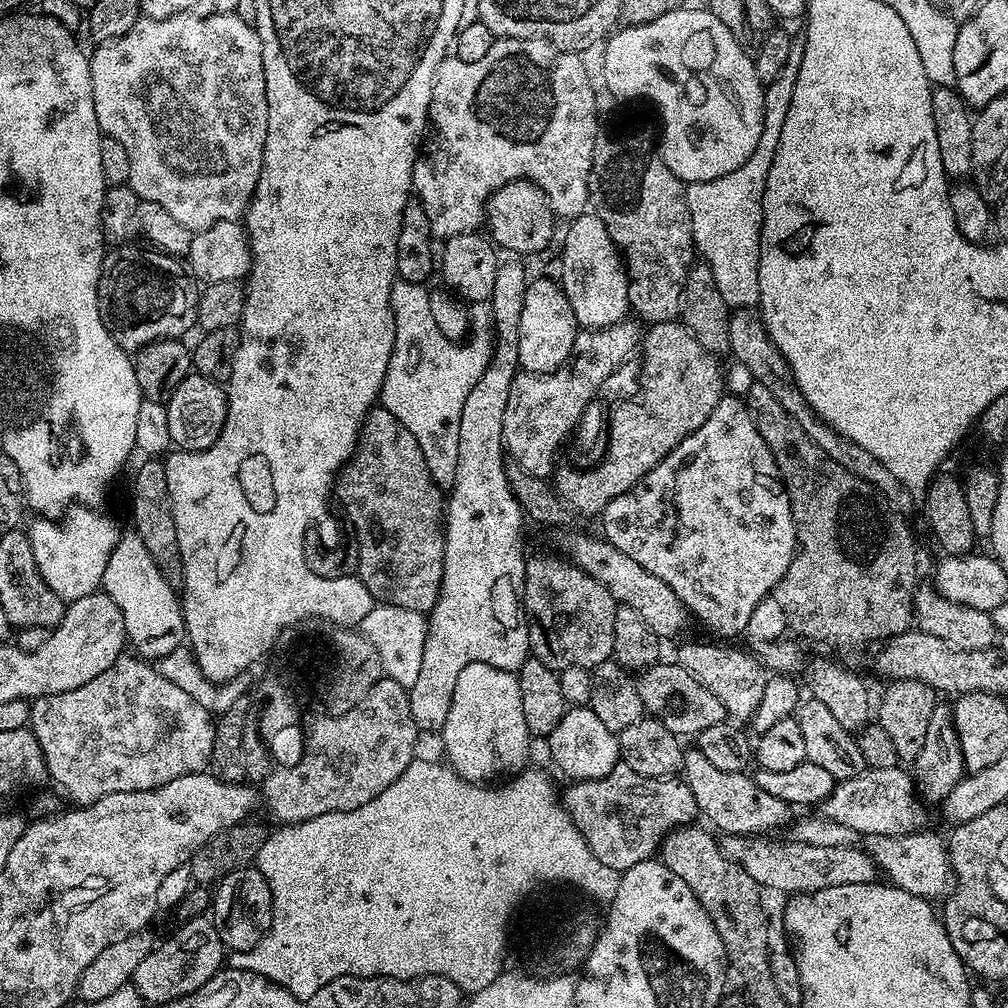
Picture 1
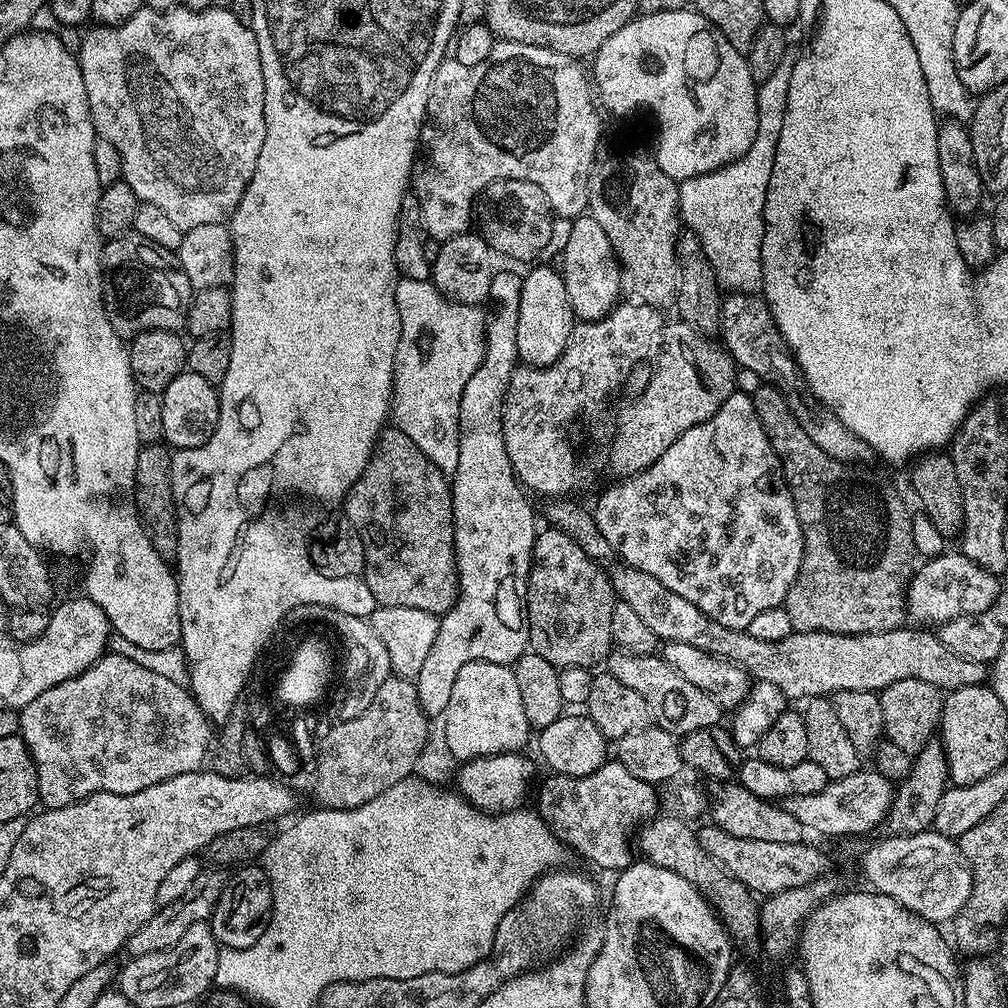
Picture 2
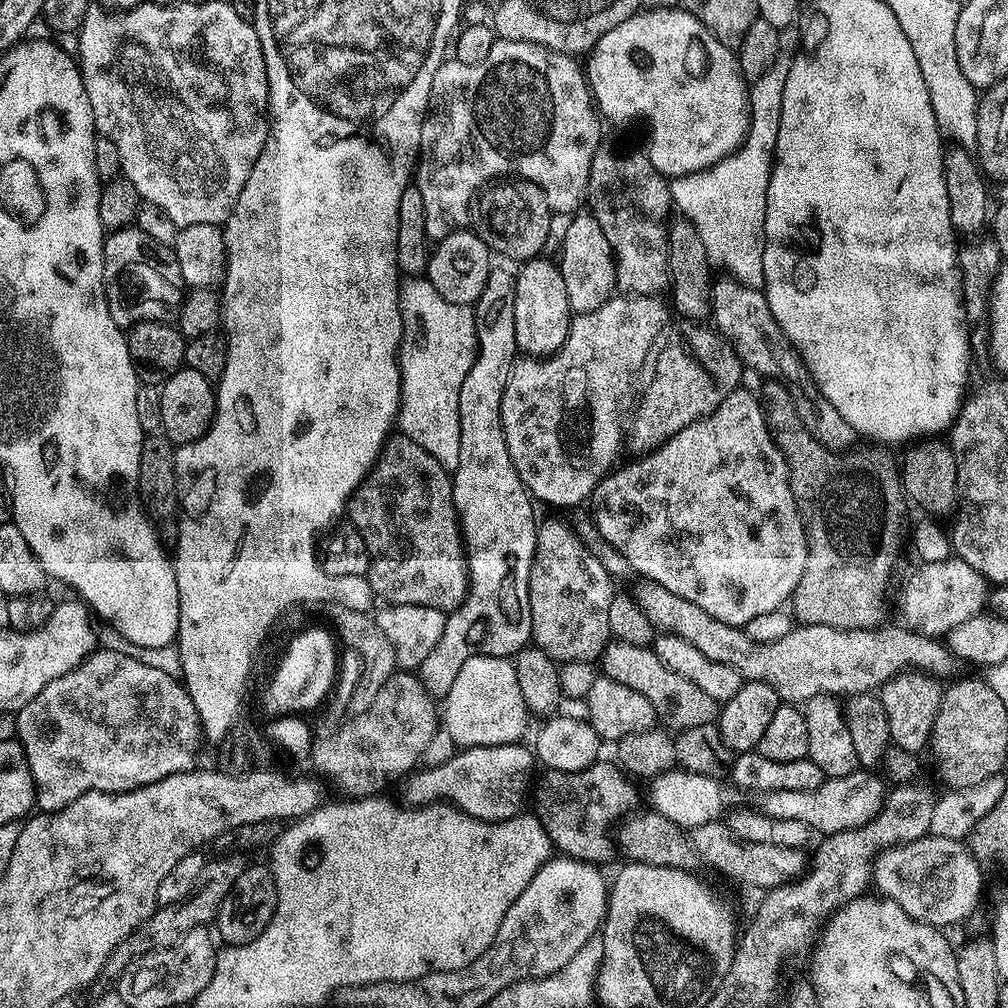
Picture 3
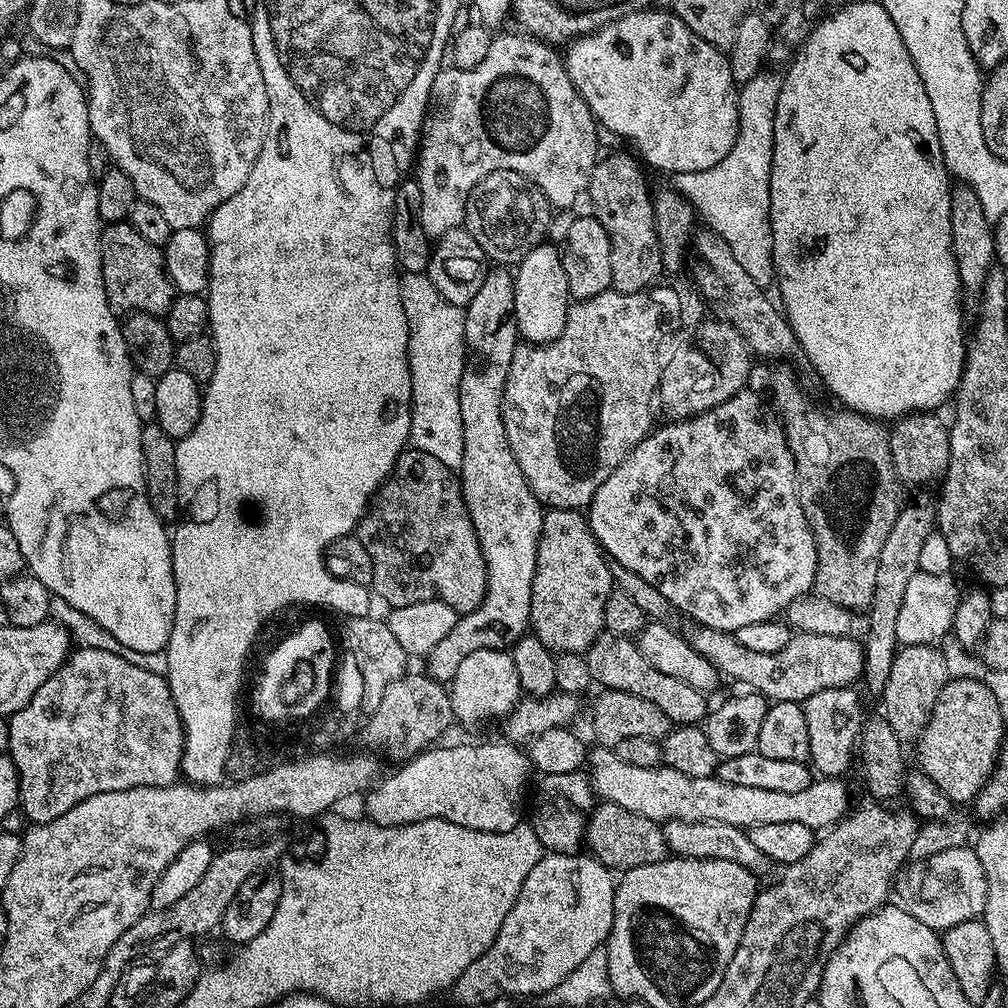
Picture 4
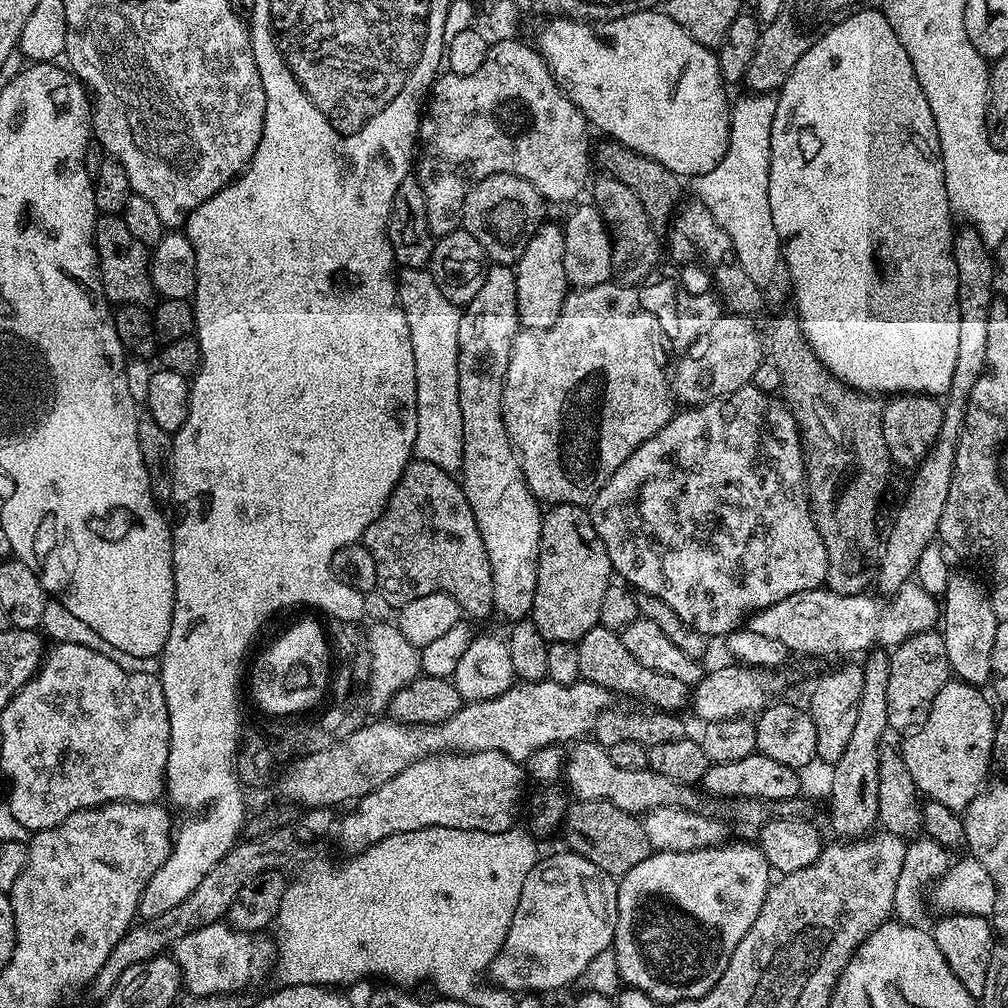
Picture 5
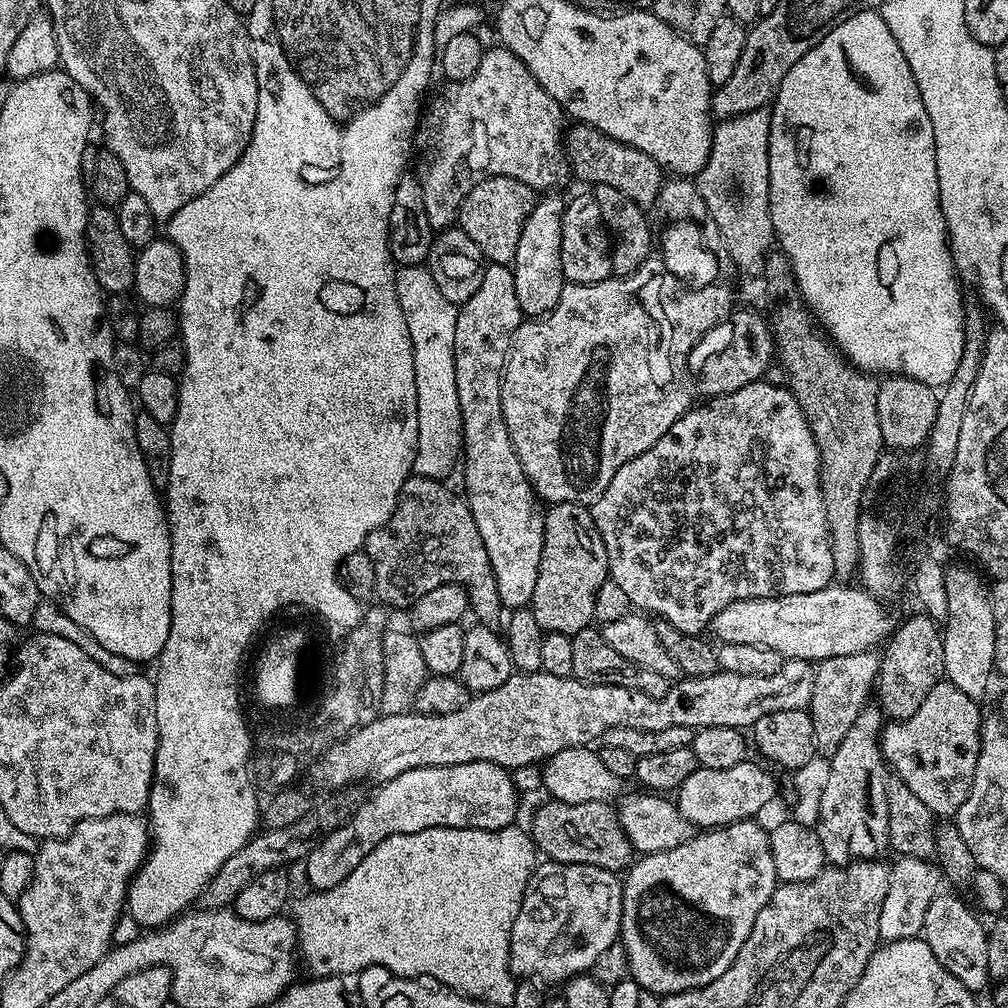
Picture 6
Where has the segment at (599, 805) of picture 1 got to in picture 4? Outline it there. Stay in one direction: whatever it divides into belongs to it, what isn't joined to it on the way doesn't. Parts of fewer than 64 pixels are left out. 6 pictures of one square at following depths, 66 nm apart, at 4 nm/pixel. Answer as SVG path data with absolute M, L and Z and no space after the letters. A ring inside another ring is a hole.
M581 770L570 774L543 775L540 780L532 798L532 806L528 808L528 822L545 851L575 855L586 836L588 813L596 804L591 777Z

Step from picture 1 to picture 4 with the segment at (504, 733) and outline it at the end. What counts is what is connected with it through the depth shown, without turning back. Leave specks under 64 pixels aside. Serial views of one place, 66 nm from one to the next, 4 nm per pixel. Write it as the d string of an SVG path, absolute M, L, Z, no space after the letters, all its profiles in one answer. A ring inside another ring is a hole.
M502 648L490 650L474 650L474 654L466 654L458 665L458 674L450 681L450 695L452 697L452 715L464 724L480 724L483 720L496 720L507 717L508 713L520 703L522 693L518 682L518 670L514 670L511 651Z

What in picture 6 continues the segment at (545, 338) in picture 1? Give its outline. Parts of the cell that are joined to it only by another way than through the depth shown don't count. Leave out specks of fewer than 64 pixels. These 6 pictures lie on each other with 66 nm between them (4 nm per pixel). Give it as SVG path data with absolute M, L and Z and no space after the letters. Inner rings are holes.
M544 194L537 199L526 226L522 226L522 238L518 238L518 250L510 265L514 274L514 290L518 293L518 306L528 318L543 318L562 298L566 283L562 270L562 222L565 197L560 194Z

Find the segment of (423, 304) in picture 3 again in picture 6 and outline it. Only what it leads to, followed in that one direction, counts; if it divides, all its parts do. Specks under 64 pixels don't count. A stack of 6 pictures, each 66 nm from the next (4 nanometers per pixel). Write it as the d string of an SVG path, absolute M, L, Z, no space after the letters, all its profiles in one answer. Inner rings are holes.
M406 264L397 267L396 270L396 293L398 294L398 306L402 306L402 314L406 318L406 330L410 330L410 342L414 350L414 386L418 394L418 446L414 454L413 473L418 476L425 476L431 480L443 481L444 476L448 476L452 472L452 467L457 467L458 461L462 456L464 447L464 431L462 430L462 414L458 406L458 382L454 378L454 326L456 325L456 313L458 306L454 302L450 302L450 298L445 298L442 290L438 290L438 282L434 282L434 278L430 274L430 270L424 264Z

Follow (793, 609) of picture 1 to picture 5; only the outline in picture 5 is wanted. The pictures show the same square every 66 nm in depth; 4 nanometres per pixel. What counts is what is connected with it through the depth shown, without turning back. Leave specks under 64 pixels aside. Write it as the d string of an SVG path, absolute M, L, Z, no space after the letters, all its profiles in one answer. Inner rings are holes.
M795 315L780 316L772 324L772 344L770 340L770 364L776 367L776 372L780 375L780 392L785 404L792 412L794 422L800 431L800 444L804 448L804 478L808 486L808 505L812 508L812 517L818 526L818 534L822 534L822 542L826 546L826 554L828 555L828 579L826 586L832 592L837 592L843 596L858 596L865 591L864 588L870 584L870 564L868 568L868 555L873 552L878 544L878 536L876 540L876 515L880 512L880 499L884 496L884 491L888 488L888 475L894 471L892 463L892 455L888 452L886 446L886 438L882 438L882 410L884 404L881 403L875 395L867 392L860 392L857 388L852 388L848 384L843 384L834 374L830 374L830 370L821 360L816 357L814 350L808 345L808 340L804 337L804 331L800 325L799 319Z

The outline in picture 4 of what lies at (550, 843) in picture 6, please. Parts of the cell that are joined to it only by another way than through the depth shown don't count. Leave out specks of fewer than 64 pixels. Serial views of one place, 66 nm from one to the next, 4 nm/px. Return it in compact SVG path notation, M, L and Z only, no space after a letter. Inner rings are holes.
M607 802L597 803L587 817L586 848L609 870L637 868L643 864L667 860L670 856L664 829L657 821L642 818L642 814L622 810L622 806Z

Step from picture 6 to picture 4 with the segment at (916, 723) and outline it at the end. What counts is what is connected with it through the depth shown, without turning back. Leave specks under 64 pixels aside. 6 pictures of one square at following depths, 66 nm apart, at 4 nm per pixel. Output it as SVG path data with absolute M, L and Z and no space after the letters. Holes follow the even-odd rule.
M968 676L962 677L961 680L949 679L948 684L942 686L942 694L938 694L938 702L934 702L934 714L930 714L926 730L922 730L920 739L915 741L917 760L915 763L921 771L930 776L931 781L946 794L946 798L952 801L953 805L960 806L967 800L975 801L980 793L985 791L996 770L1000 743L1006 738L1004 723L1006 717L983 679L971 680Z

